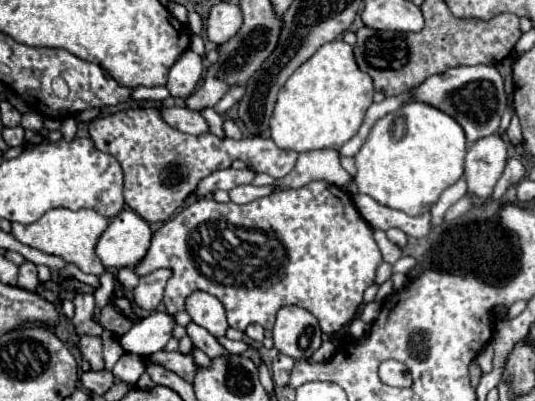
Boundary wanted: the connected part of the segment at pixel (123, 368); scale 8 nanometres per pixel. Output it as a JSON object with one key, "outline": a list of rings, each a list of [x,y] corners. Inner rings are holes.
{"outline":[[[121,355],[121,359],[115,363],[113,367],[113,375],[125,383],[137,383],[137,379],[145,373],[145,367],[147,367],[147,361],[139,355]]]}

